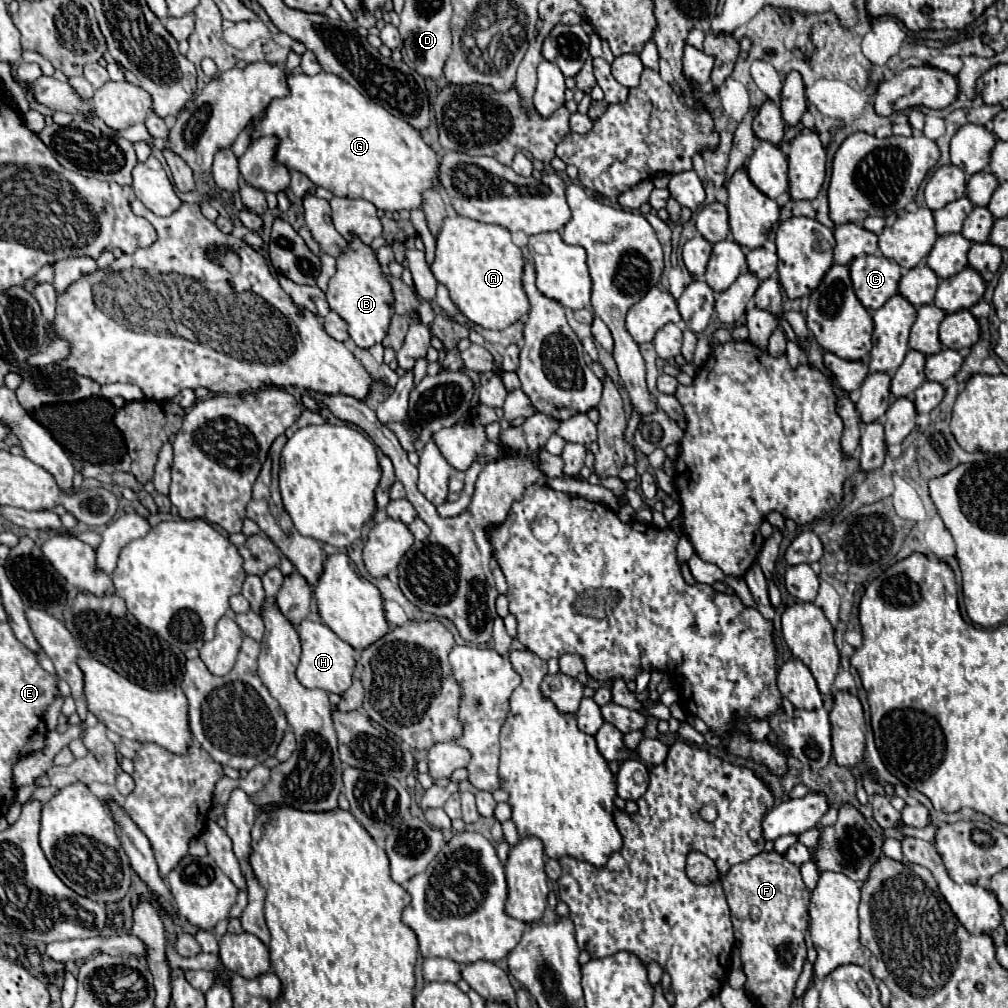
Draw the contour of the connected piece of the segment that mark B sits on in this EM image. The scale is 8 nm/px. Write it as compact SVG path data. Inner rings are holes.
M351 239L345 251L337 255L337 273L329 279L327 301L329 307L347 321L349 335L361 349L385 339L389 331L389 315L393 315L395 291L377 261L377 251L371 245L361 243L361 239Z

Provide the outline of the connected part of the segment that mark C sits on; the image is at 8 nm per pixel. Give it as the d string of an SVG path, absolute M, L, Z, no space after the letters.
M861 255L849 263L851 281L855 295L869 309L879 309L889 297L897 293L897 283L901 279L901 267L885 257Z

